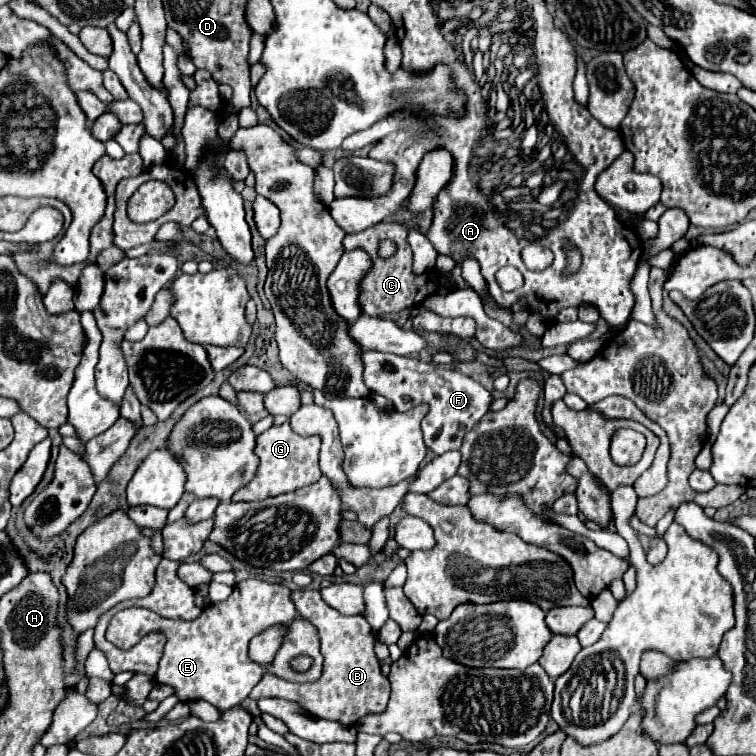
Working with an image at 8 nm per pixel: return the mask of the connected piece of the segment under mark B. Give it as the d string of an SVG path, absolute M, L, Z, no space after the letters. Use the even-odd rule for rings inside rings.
M316 587L296 589L290 593L290 599L298 611L298 617L312 623L320 637L320 651L324 657L322 675L314 683L290 683L278 679L272 673L264 673L262 681L252 689L252 699L264 697L280 697L300 703L308 713L338 721L344 725L356 725L360 717L368 713L378 713L386 709L390 697L390 681L380 671L380 661L374 655L374 639L370 635L370 625L362 615L340 615L336 609L328 607L320 599L320 591Z

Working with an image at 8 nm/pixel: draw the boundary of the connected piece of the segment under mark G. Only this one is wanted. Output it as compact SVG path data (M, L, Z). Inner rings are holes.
M284 423L282 427L270 427L268 431L256 437L254 453L258 455L260 463L254 479L246 487L240 487L236 491L232 501L262 501L316 483L322 477L322 471L318 467L318 451L318 437L300 437L290 429L288 423Z

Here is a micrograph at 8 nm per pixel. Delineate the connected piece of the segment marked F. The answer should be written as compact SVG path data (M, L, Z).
M362 351L360 359L364 363L364 383L372 395L386 397L394 411L408 411L418 403L428 403L430 411L422 421L422 435L428 449L442 455L452 449L460 449L464 435L490 411L494 401L492 393L486 391L474 379L462 375L456 369L438 367L416 357L402 357L378 351Z

